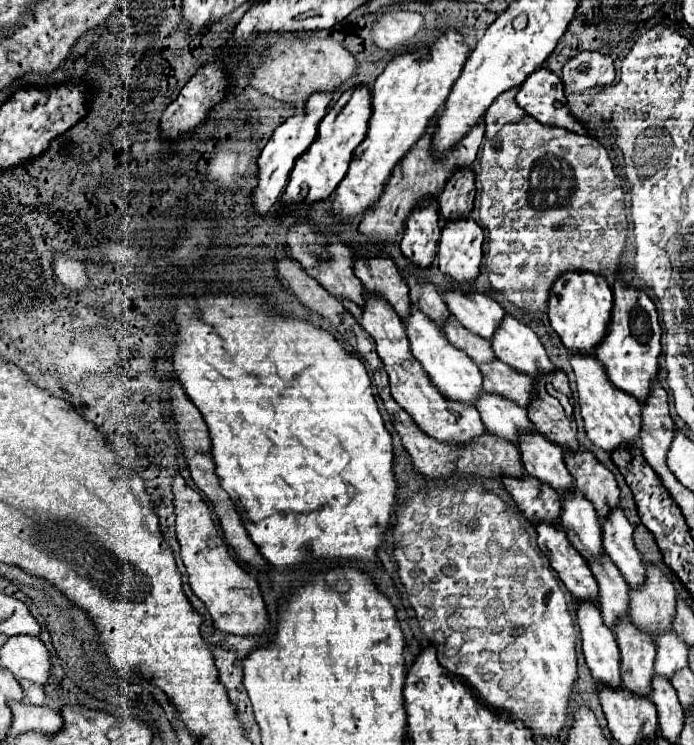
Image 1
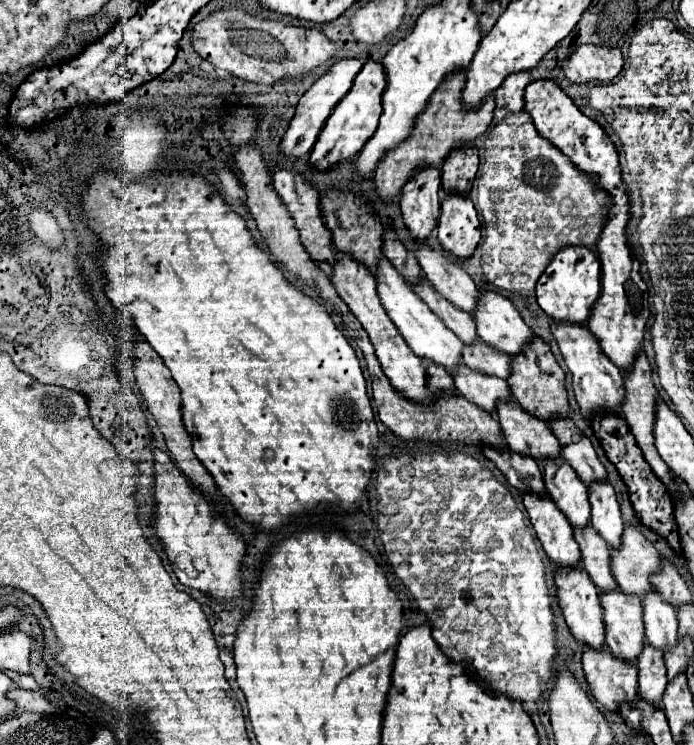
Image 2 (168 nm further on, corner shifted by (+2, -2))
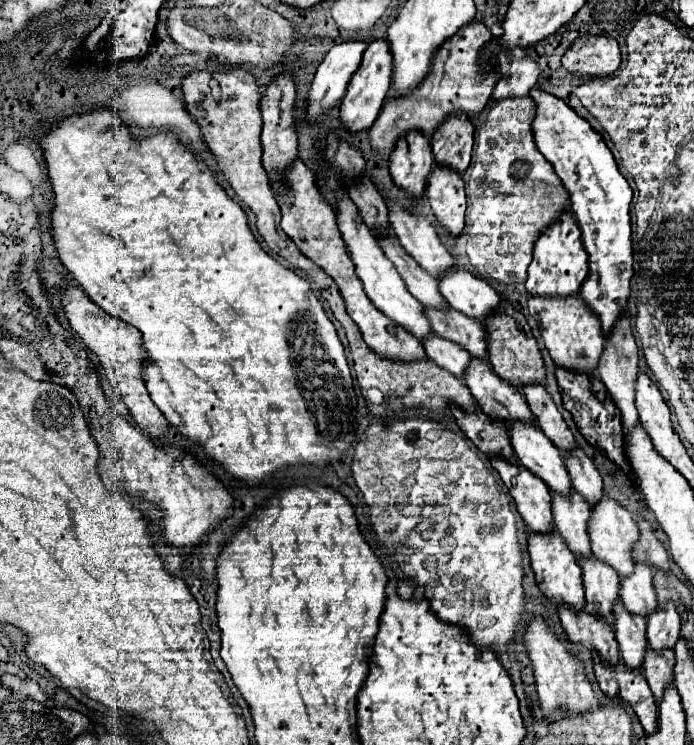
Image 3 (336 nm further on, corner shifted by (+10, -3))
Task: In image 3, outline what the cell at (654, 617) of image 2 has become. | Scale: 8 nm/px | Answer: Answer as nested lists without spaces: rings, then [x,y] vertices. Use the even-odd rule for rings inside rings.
[[[636,564],[636,570],[622,578],[620,584],[620,598],[622,604],[628,612],[638,614],[638,616],[648,616],[652,612],[656,612],[658,608],[658,600],[656,600],[656,590],[652,584],[652,568],[646,564]]]

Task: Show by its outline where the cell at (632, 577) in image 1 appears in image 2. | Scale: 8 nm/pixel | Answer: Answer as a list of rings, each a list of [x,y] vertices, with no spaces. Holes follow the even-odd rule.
[[[606,481],[590,483],[588,497],[592,505],[590,523],[596,527],[600,537],[606,539],[610,547],[620,547],[620,535],[624,529],[624,521],[622,521],[620,505],[616,501],[612,485]]]

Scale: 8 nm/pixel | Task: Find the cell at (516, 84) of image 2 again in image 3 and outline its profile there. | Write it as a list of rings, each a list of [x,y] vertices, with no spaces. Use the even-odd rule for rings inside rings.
[[[522,58],[522,60],[512,60],[510,68],[504,76],[500,76],[494,92],[492,92],[492,100],[504,100],[508,96],[526,96],[536,80],[538,80],[538,66],[534,60],[530,58]]]

